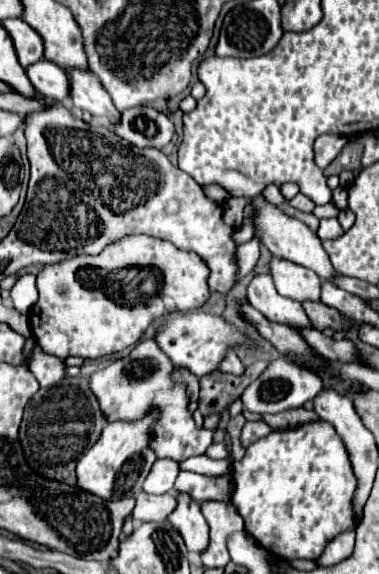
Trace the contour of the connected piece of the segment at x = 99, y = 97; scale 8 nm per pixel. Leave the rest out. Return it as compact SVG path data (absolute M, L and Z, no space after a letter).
M66 68L70 78L70 100L74 106L92 112L94 116L106 116L112 124L118 122L120 112L114 108L108 92L102 88L98 76L82 68Z

